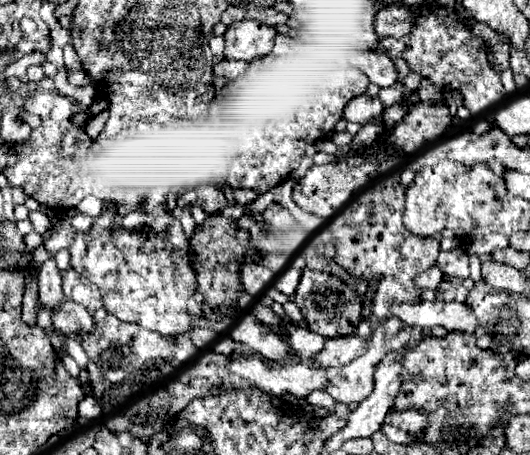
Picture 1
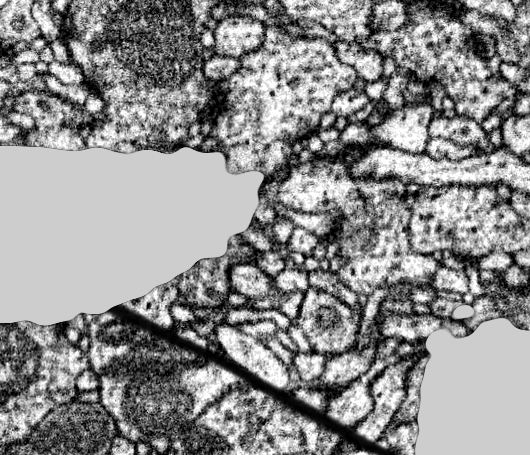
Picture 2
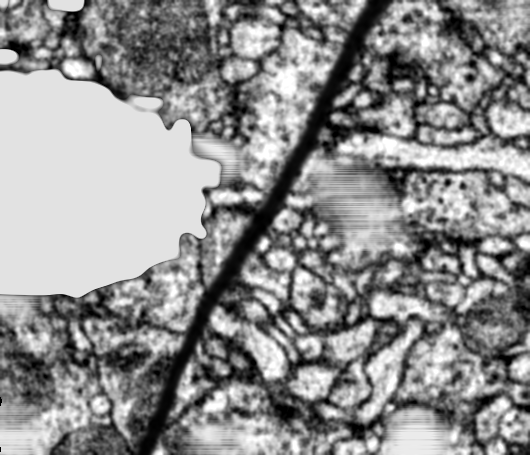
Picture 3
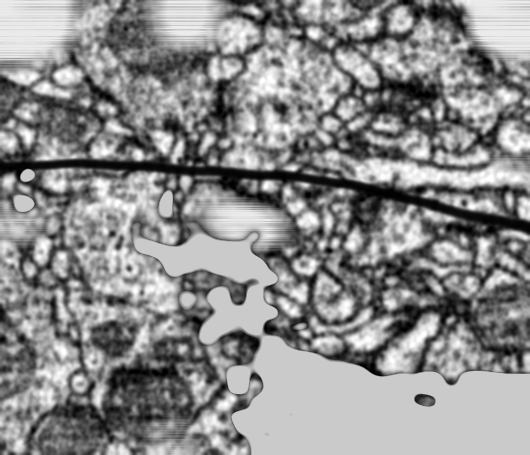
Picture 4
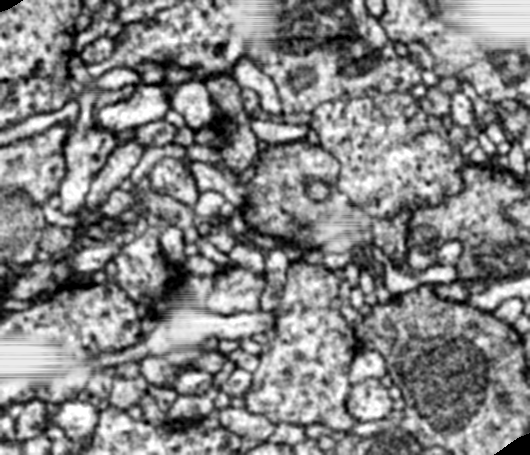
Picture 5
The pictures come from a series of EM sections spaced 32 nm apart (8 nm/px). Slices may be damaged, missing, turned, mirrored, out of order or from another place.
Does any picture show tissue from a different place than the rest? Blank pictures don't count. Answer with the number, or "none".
none

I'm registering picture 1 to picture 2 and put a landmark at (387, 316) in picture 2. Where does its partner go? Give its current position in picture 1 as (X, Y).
(387, 298)

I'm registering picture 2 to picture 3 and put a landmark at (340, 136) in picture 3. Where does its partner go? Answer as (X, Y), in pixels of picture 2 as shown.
(355, 153)

